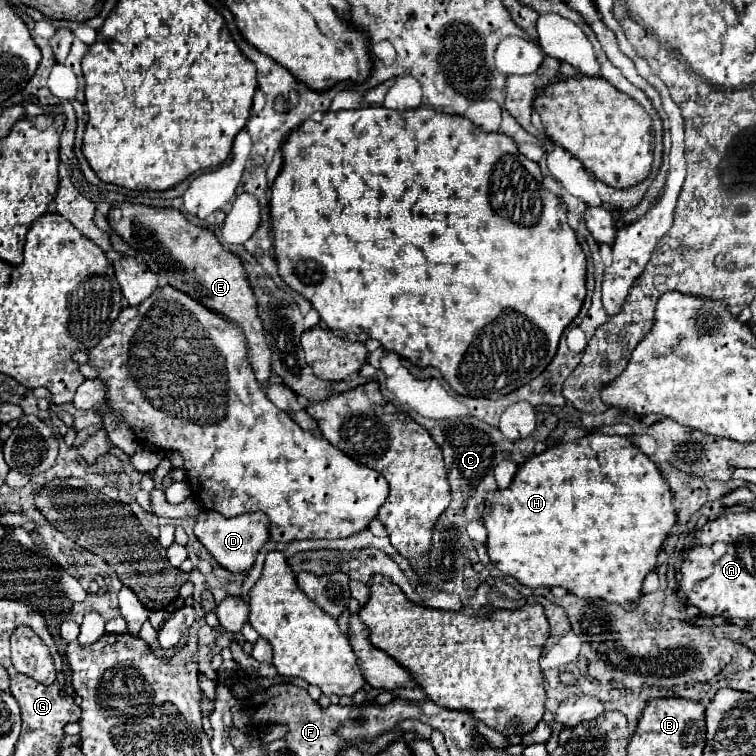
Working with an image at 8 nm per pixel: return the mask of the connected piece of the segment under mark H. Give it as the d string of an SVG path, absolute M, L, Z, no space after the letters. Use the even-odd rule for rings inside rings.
M592 432L586 438L530 456L518 468L512 484L496 490L492 500L486 502L482 522L488 530L486 548L490 562L520 584L530 588L564 586L580 598L604 598L624 606L638 600L644 576L656 568L664 532L674 526L676 512L666 480L646 454L626 436Z

